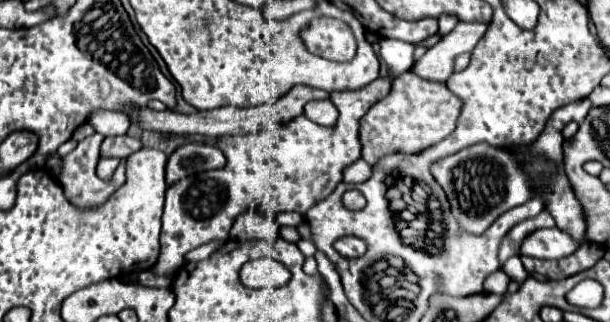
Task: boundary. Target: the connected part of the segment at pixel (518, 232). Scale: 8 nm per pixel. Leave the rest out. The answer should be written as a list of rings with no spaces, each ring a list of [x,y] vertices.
[[[542,211],[542,215],[540,217],[532,217],[532,219],[526,219],[524,223],[518,223],[506,237],[504,237],[504,241],[502,241],[502,245],[500,245],[500,261],[504,263],[506,259],[510,259],[510,257],[514,257],[514,255],[520,255],[520,245],[522,245],[522,241],[530,235],[530,233],[534,233],[534,231],[538,231],[538,229],[548,229],[548,227],[554,227],[554,219],[552,219],[552,215],[548,215],[548,211]]]

